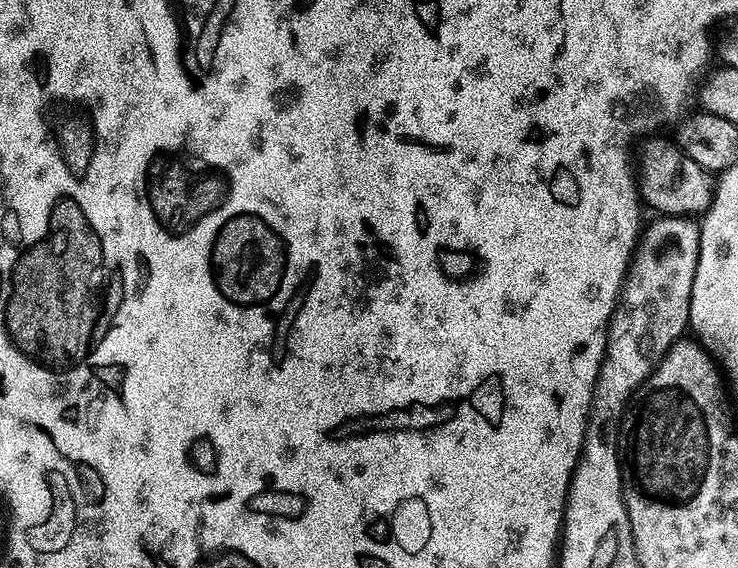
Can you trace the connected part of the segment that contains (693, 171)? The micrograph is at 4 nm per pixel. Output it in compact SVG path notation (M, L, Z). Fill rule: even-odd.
M664 138L645 139L638 148L638 187L641 201L647 207L649 204L653 213L661 216L703 217L716 193L717 177L698 166L698 162L694 162L694 158L686 155L675 143L660 139Z

